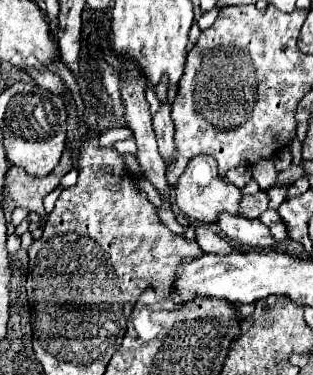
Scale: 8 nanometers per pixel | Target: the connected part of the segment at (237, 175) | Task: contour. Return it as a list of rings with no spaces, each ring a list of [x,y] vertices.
[[[237,167],[237,169],[231,169],[227,173],[227,179],[231,183],[235,183],[237,187],[245,187],[251,181],[251,171],[247,167]]]

